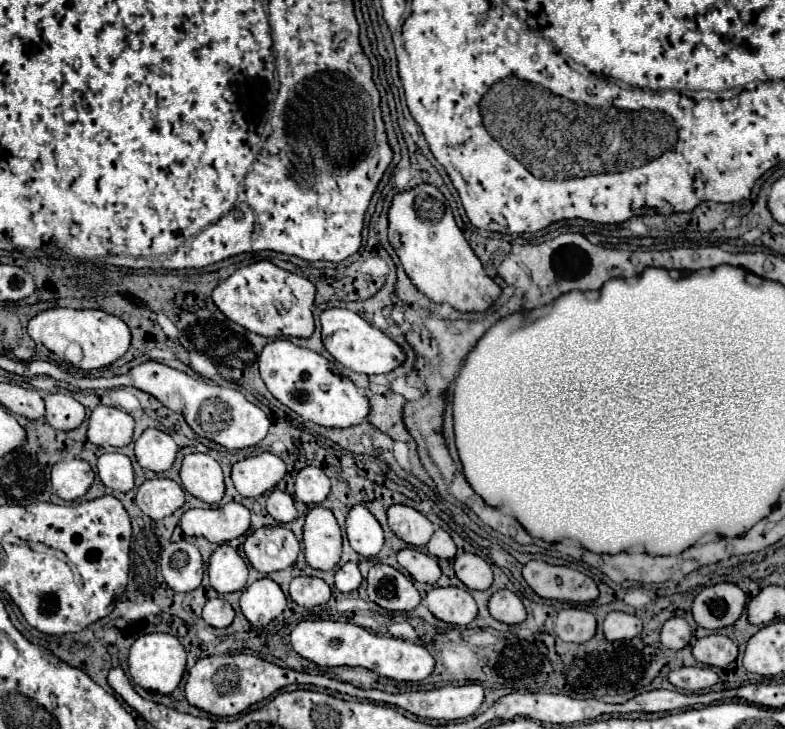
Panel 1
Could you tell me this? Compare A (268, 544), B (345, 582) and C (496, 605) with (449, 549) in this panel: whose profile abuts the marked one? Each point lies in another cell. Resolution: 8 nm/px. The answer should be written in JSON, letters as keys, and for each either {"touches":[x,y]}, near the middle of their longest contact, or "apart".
{"A":"apart","B":"apart","C":"apart"}

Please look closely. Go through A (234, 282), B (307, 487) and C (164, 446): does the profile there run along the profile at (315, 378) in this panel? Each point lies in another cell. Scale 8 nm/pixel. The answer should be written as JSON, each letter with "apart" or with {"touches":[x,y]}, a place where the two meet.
{"A":{"touches":[279,337]},"B":"apart","C":"apart"}

